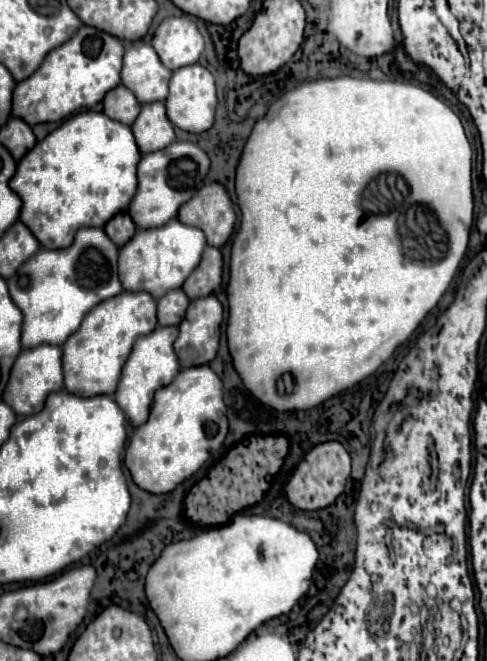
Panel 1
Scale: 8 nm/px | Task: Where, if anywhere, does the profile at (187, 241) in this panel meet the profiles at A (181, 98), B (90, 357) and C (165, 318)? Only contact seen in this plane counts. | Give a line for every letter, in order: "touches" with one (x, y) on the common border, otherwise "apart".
A: apart
B: touches (141, 291)
C: touches (168, 291)

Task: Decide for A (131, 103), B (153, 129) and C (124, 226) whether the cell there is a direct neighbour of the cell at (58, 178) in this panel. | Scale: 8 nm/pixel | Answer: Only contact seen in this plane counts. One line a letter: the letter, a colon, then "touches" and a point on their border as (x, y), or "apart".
A: touches (115, 120)
B: touches (135, 140)
C: touches (113, 216)

